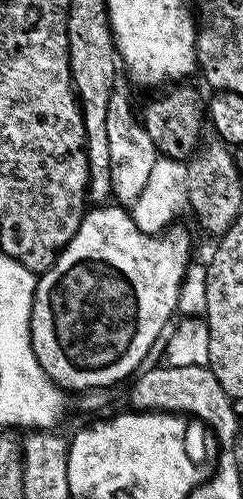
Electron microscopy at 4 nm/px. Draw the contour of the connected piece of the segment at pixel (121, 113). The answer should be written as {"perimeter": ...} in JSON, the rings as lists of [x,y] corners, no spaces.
{"perimeter":[[[122,86],[115,87],[112,98],[108,100],[108,162],[110,191],[119,205],[133,206],[140,194],[144,194],[144,186],[148,186],[148,176],[152,174],[152,166],[156,166],[158,159],[158,147],[152,138],[148,138],[148,130],[139,113],[134,113],[134,104],[129,94]]]}

